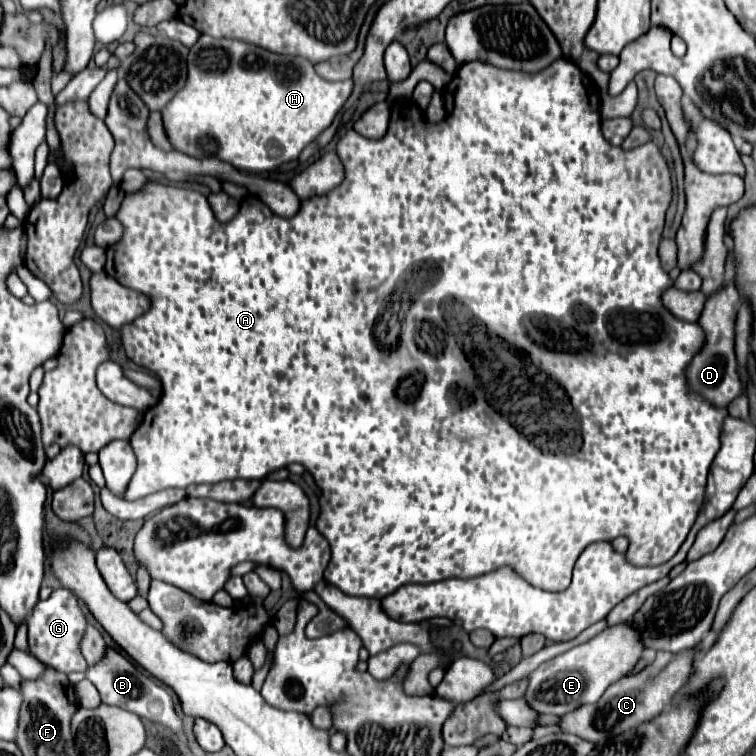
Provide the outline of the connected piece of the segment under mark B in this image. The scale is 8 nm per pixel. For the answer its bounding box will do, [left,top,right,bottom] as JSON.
[85,648,183,736]

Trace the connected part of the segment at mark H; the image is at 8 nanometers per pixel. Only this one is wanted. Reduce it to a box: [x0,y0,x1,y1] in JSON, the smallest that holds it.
[161,36,353,172]

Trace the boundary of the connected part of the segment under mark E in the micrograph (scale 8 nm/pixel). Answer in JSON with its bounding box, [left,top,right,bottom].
[525,622,643,716]

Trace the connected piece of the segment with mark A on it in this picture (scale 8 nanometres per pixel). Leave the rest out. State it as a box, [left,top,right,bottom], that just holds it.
[105,58,727,600]

